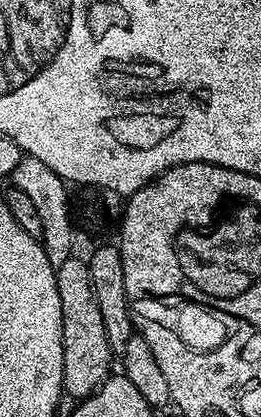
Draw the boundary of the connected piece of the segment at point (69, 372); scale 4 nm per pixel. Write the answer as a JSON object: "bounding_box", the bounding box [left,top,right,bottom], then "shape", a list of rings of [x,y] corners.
{"bounding_box":[55,257,115,401],"shape":[[[70,257],[55,268],[63,315],[63,391],[73,401],[95,394],[109,378],[109,366],[115,363],[115,353],[107,341],[107,329],[103,329],[103,313],[99,313],[99,301],[95,301],[88,262],[77,258]]]}

